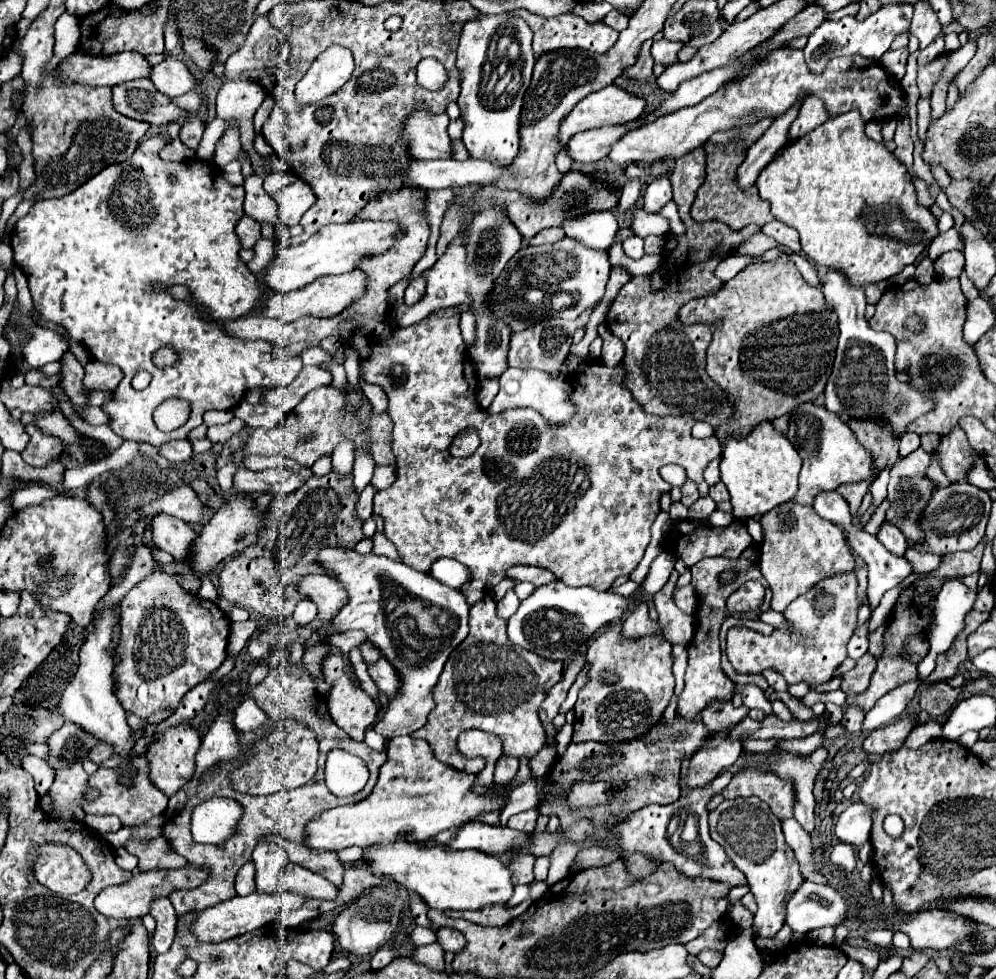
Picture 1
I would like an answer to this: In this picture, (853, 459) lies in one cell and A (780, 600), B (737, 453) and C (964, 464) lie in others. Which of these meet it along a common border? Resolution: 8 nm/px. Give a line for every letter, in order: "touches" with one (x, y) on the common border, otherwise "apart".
A: touches (800, 504)
B: touches (799, 472)
C: apart

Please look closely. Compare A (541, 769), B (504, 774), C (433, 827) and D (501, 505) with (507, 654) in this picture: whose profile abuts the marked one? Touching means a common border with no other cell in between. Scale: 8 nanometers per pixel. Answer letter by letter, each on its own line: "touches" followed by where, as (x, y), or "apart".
A: touches (540, 749)
B: touches (510, 756)
C: touches (433, 753)
D: touches (481, 599)

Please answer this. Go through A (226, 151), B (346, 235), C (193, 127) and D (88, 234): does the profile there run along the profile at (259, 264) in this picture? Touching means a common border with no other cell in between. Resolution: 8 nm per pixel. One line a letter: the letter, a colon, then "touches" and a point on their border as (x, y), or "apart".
A: apart
B: touches (270, 261)
C: apart
D: touches (251, 270)

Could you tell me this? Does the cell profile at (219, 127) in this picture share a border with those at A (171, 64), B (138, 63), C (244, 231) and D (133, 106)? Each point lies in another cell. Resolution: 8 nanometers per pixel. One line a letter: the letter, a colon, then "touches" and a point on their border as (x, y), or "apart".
A: apart
B: apart
C: apart
D: apart

